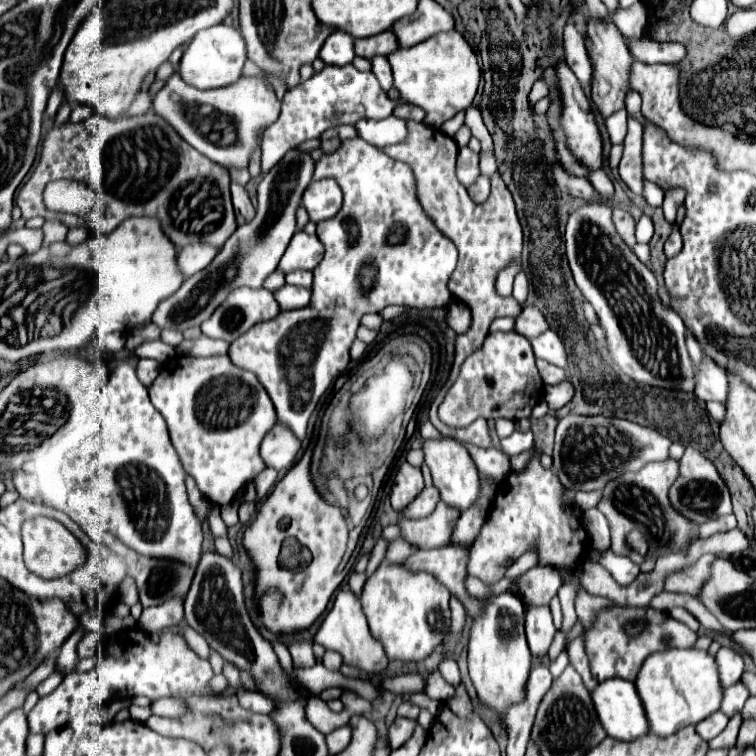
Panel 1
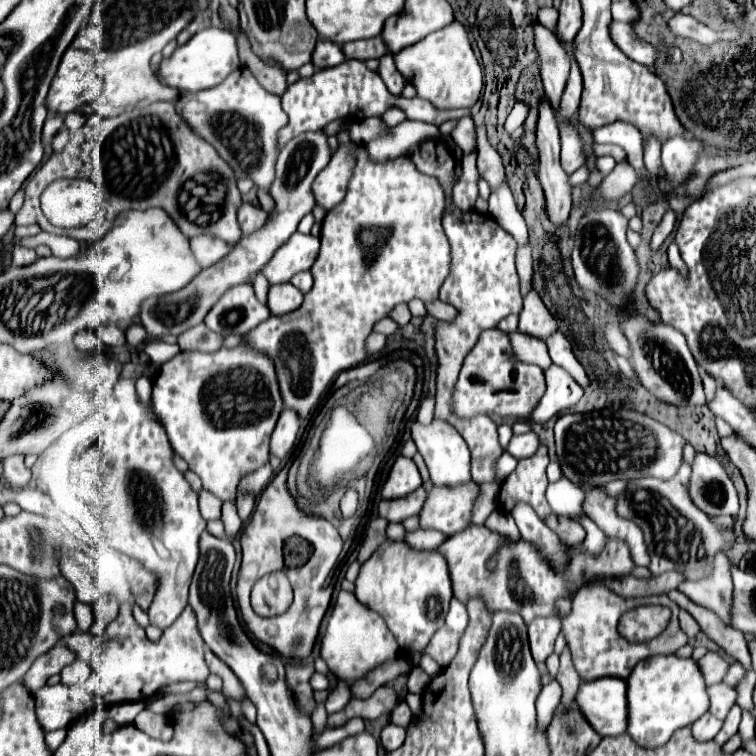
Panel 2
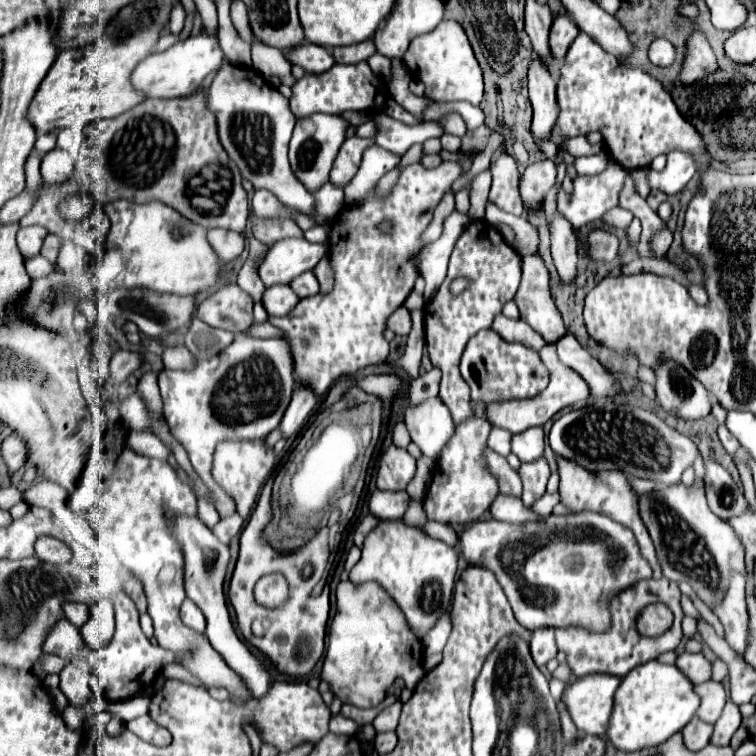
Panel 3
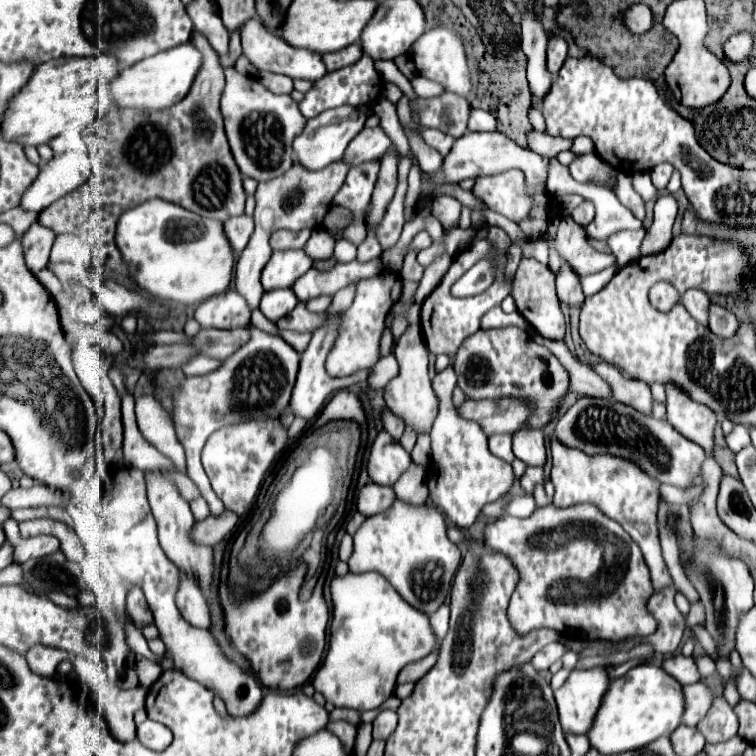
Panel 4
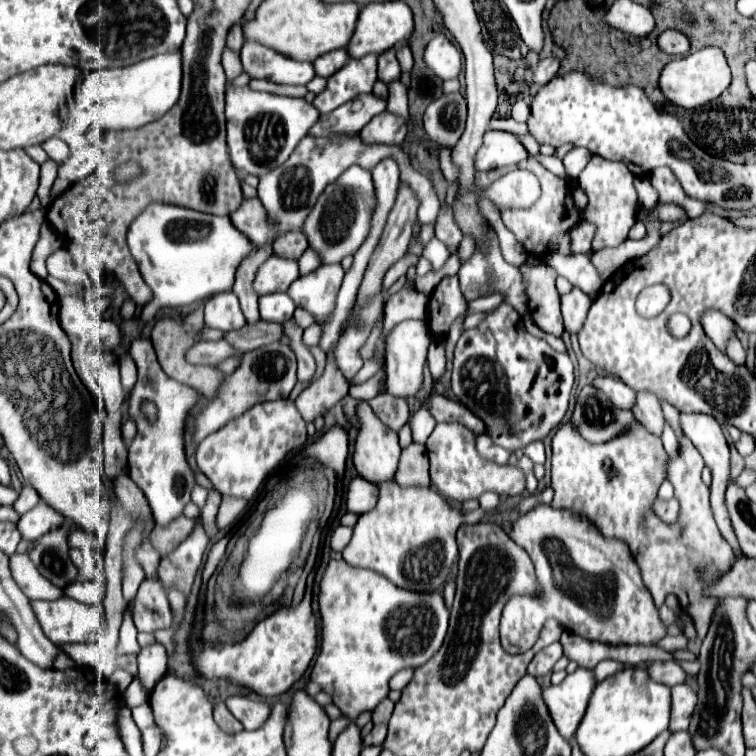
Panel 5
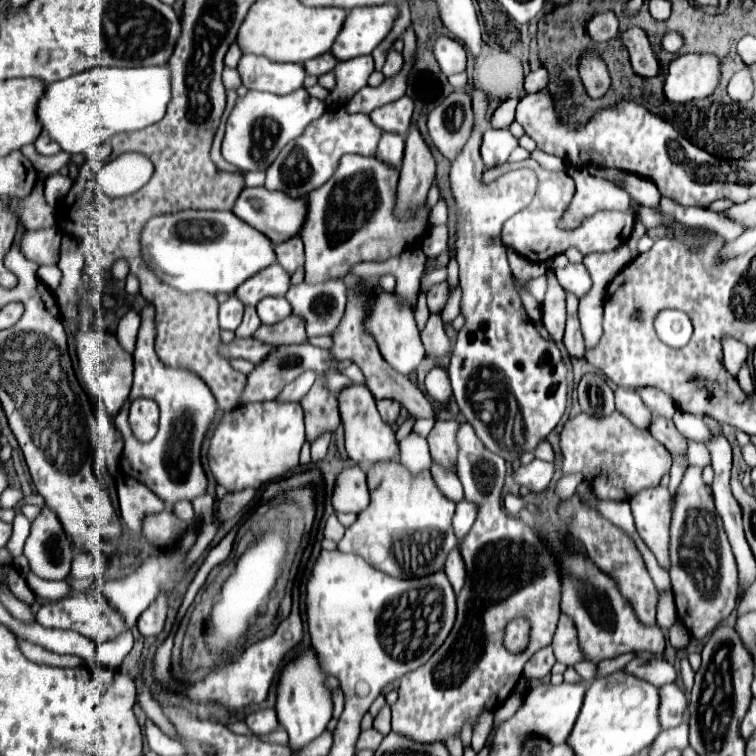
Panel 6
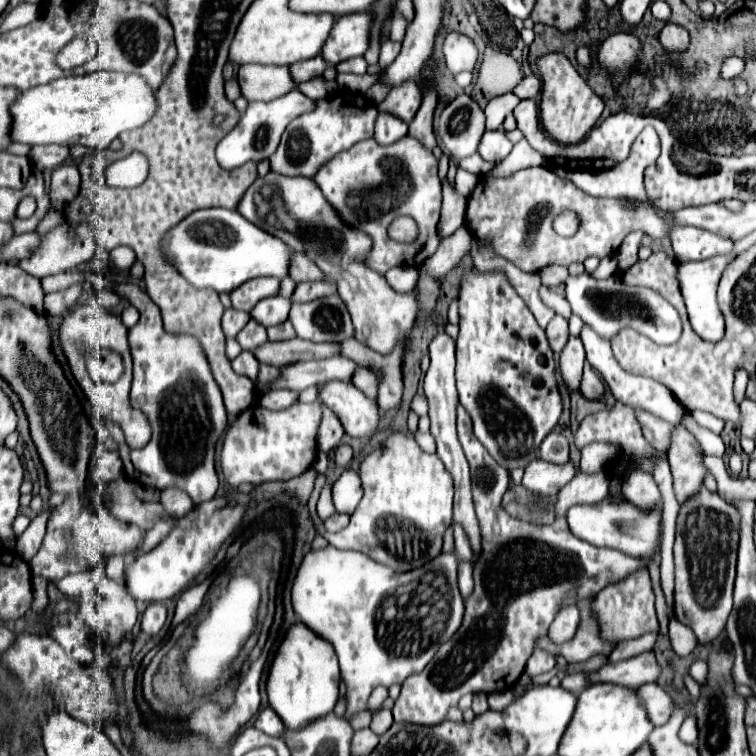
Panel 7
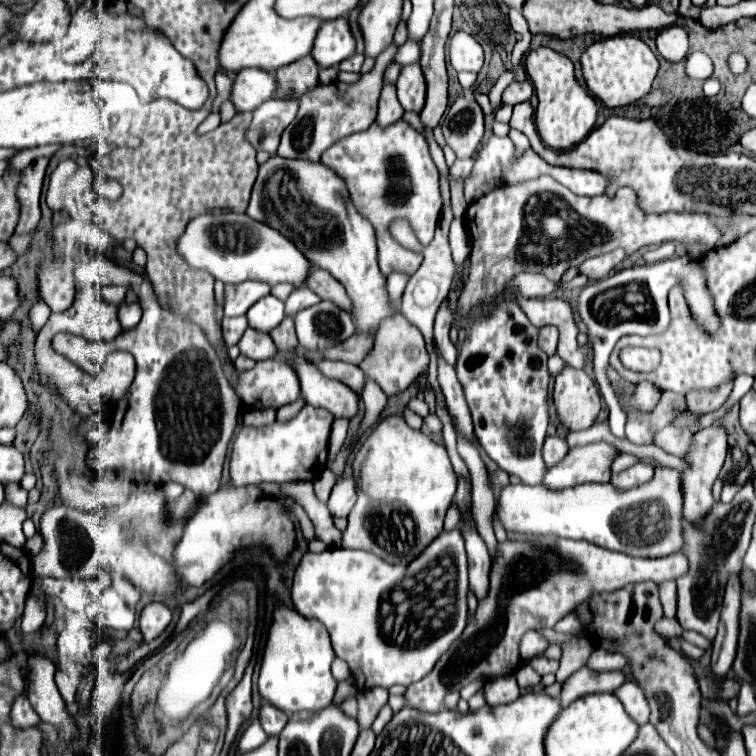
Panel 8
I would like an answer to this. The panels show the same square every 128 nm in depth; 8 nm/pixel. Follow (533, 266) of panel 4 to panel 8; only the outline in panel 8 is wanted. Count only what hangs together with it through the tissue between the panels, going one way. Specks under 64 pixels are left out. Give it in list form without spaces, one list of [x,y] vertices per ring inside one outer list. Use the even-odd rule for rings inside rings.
[[[544,326],[544,328],[540,328],[538,344],[548,344],[548,346],[539,346],[548,356],[555,354],[558,344],[558,328],[556,326]]]

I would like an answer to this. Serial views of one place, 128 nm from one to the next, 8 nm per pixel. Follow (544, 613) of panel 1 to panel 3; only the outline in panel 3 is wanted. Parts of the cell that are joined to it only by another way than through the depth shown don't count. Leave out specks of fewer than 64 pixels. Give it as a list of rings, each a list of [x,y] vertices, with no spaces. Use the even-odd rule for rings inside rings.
[[[536,628],[532,632],[530,652],[536,666],[544,666],[548,660],[552,660],[558,652],[556,642],[554,642],[554,628]]]

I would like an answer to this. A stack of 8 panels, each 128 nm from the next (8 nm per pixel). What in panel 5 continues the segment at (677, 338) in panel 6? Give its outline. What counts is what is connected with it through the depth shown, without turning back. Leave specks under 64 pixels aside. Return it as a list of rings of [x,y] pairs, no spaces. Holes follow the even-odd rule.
[[[674,314],[670,320],[668,320],[668,326],[672,330],[674,336],[684,336],[688,334],[690,330],[690,320],[684,316],[684,314]]]

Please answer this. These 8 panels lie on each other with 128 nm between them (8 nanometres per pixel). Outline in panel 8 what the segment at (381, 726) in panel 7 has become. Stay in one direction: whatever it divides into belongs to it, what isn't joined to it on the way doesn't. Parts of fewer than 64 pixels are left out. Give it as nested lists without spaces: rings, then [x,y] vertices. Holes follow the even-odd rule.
[[[386,704],[386,706],[380,710],[380,714],[376,716],[374,724],[372,724],[374,734],[380,734],[380,732],[382,732],[382,728],[384,728],[384,726],[386,726],[390,720],[392,720],[392,710],[390,710],[390,706]]]

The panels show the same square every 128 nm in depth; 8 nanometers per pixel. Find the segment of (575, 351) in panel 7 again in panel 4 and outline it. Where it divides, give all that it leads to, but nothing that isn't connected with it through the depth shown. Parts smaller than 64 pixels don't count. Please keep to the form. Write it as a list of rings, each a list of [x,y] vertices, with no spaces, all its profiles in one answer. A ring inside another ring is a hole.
[[[562,262],[560,270],[556,274],[556,290],[558,290],[558,298],[562,302],[566,302],[568,306],[582,306],[584,292],[582,292],[580,276],[566,262]]]

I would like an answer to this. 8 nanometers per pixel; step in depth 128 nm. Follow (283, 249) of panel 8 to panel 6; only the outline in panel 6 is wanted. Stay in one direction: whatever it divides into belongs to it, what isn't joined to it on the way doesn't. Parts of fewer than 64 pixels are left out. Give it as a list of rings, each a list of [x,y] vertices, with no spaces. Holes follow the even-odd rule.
[[[182,210],[176,214],[154,216],[140,234],[142,260],[152,264],[156,278],[180,292],[226,292],[232,294],[248,276],[276,262],[272,242],[248,228],[232,212]]]

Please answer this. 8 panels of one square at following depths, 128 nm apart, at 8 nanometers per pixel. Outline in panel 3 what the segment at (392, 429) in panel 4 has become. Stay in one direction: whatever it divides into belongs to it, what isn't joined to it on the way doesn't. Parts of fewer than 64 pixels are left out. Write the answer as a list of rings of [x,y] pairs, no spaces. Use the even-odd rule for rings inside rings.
[[[398,422],[398,424],[394,426],[392,438],[394,438],[394,446],[398,446],[398,448],[406,448],[406,446],[410,444],[410,434],[408,434],[404,422]]]

